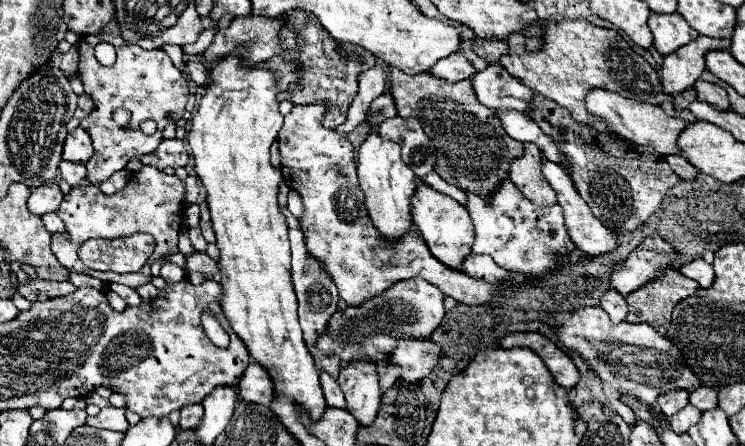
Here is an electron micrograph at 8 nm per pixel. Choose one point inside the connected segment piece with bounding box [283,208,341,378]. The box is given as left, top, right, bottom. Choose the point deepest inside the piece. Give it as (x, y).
(317, 294)

